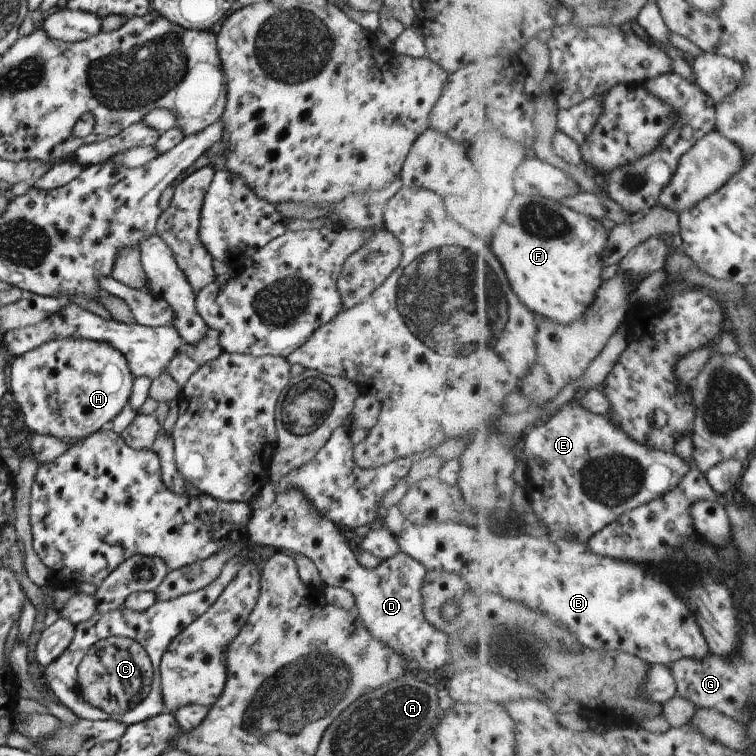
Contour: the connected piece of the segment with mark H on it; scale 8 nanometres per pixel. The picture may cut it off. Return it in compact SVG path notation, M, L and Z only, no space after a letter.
M53 338L18 358L10 359L8 373L8 398L24 414L24 424L36 434L55 436L69 443L84 440L109 427L122 408L128 404L135 381L126 358L117 348L82 338Z

